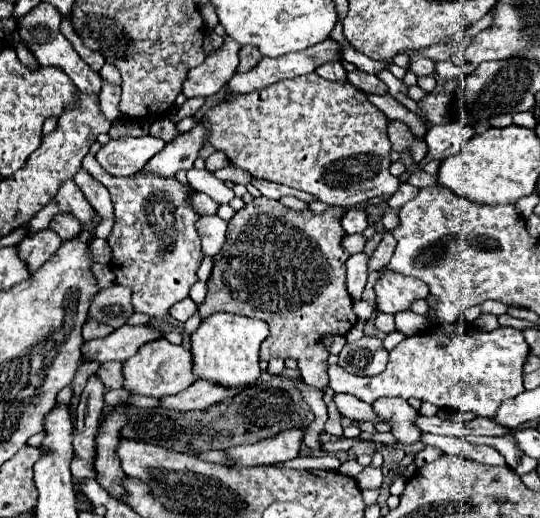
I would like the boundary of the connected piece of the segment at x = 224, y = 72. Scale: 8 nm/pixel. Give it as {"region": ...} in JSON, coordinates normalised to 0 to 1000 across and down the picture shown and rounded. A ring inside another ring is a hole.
{"region":[[[419,73],[407,97],[393,100],[381,120],[374,120],[374,127],[363,127],[348,139],[348,151],[337,162],[337,181],[344,189],[385,189],[404,181],[419,166],[419,158],[437,143],[441,97],[444,89],[433,77]]]}

